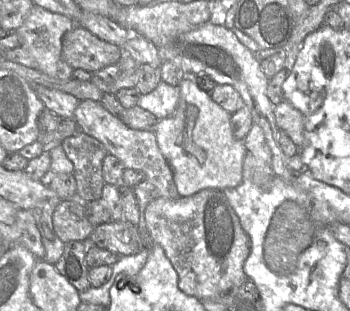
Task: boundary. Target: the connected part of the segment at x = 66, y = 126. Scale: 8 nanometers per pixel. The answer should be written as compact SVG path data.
M45 110L38 118L37 141L41 143L44 151L51 151L68 138L78 134L79 126L73 119L60 117Z

